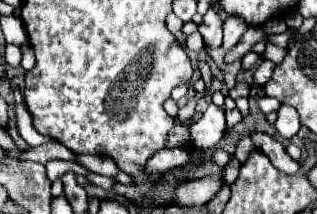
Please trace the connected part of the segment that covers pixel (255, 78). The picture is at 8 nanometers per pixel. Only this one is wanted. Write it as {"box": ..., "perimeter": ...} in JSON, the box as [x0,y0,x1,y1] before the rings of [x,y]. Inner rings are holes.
{"box":[252,60,274,86],"perimeter":[[[264,60],[264,62],[260,62],[260,66],[256,68],[256,72],[252,74],[252,84],[254,86],[264,86],[268,80],[270,80],[270,76],[272,76],[272,70],[274,70],[274,62],[270,62],[270,60]]]}

